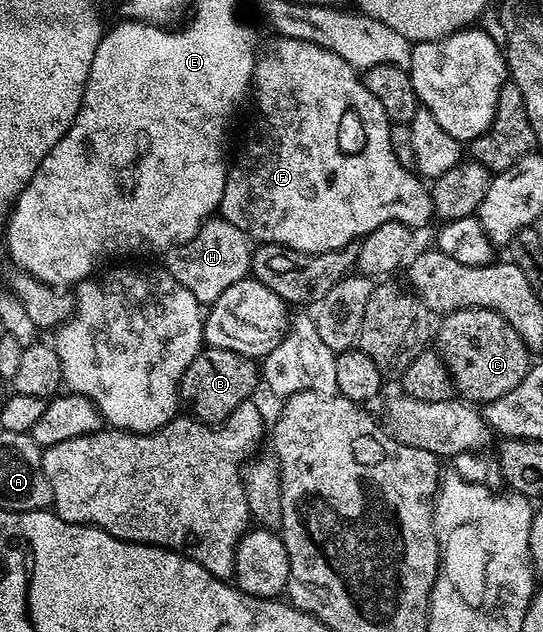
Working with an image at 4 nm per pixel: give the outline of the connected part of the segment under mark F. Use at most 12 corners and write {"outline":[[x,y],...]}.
{"outline":[[278,36],[220,216],[326,253],[433,194],[358,70]]}

